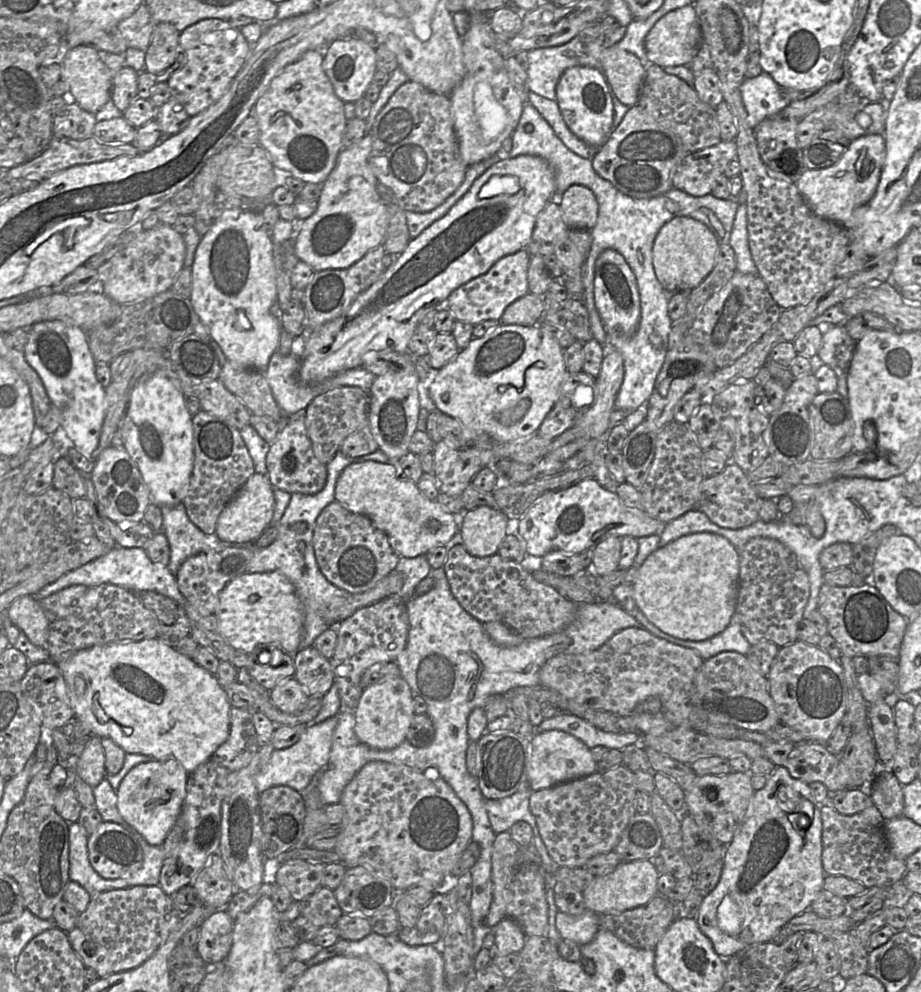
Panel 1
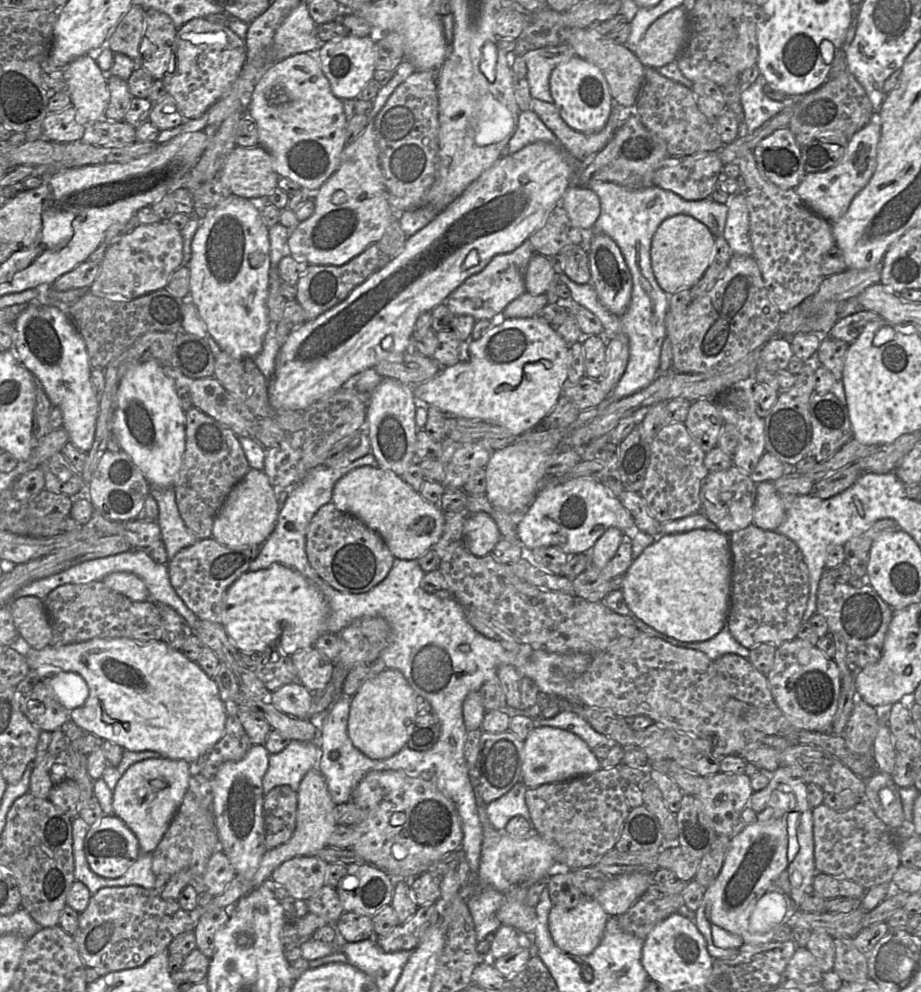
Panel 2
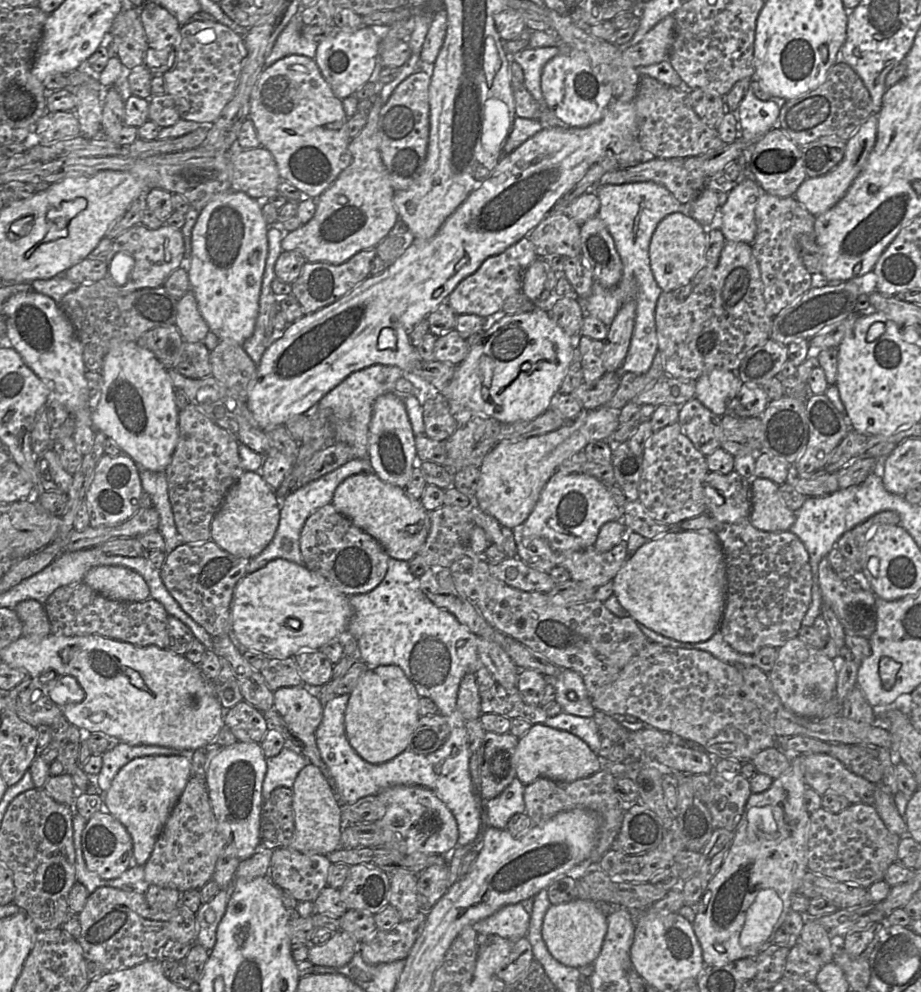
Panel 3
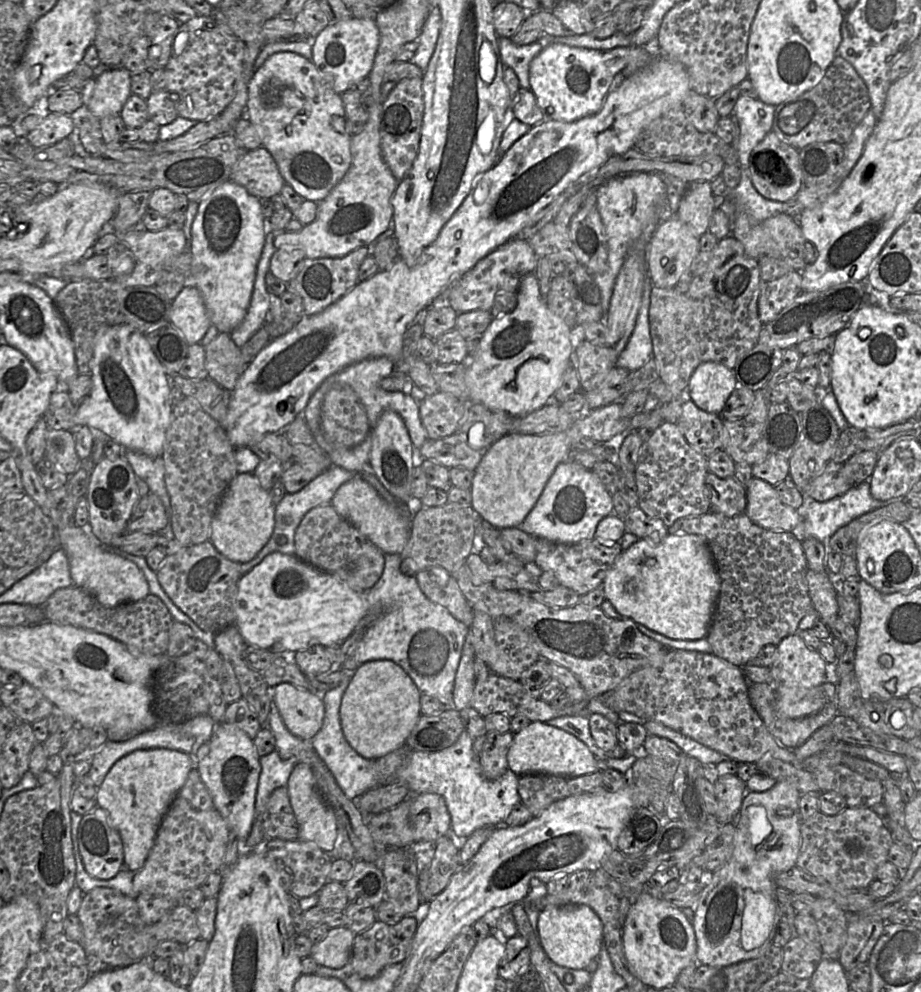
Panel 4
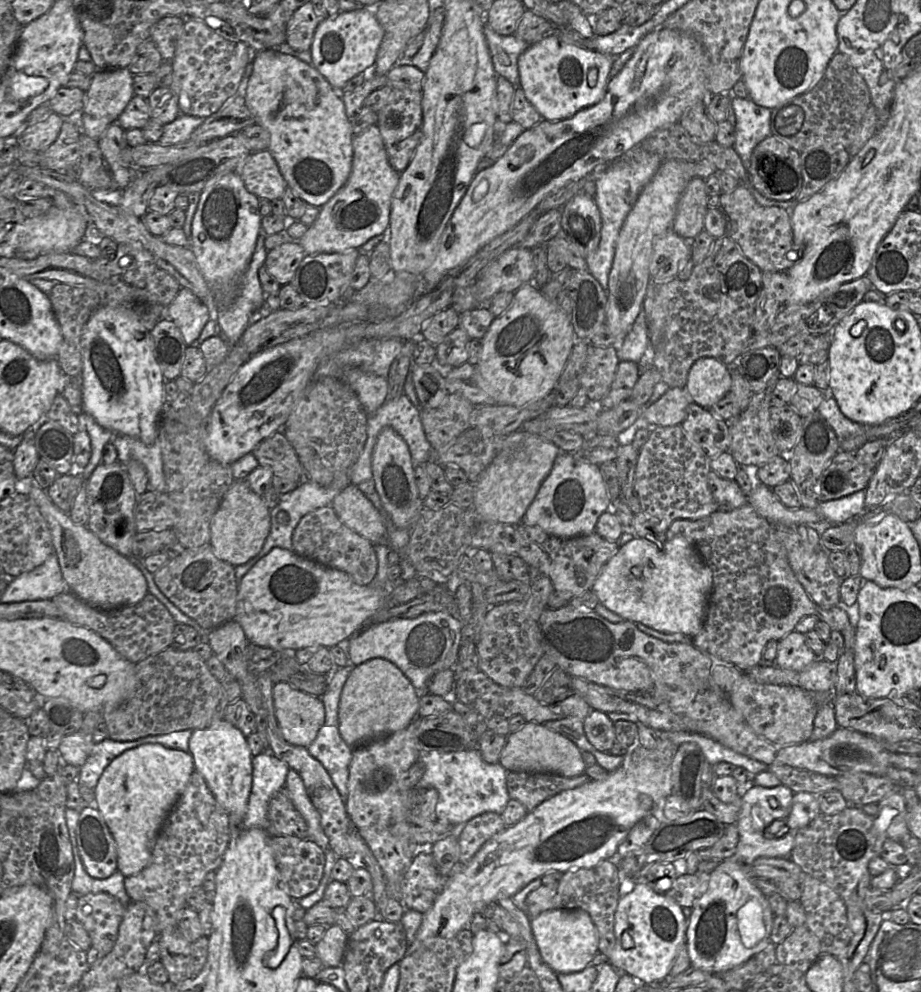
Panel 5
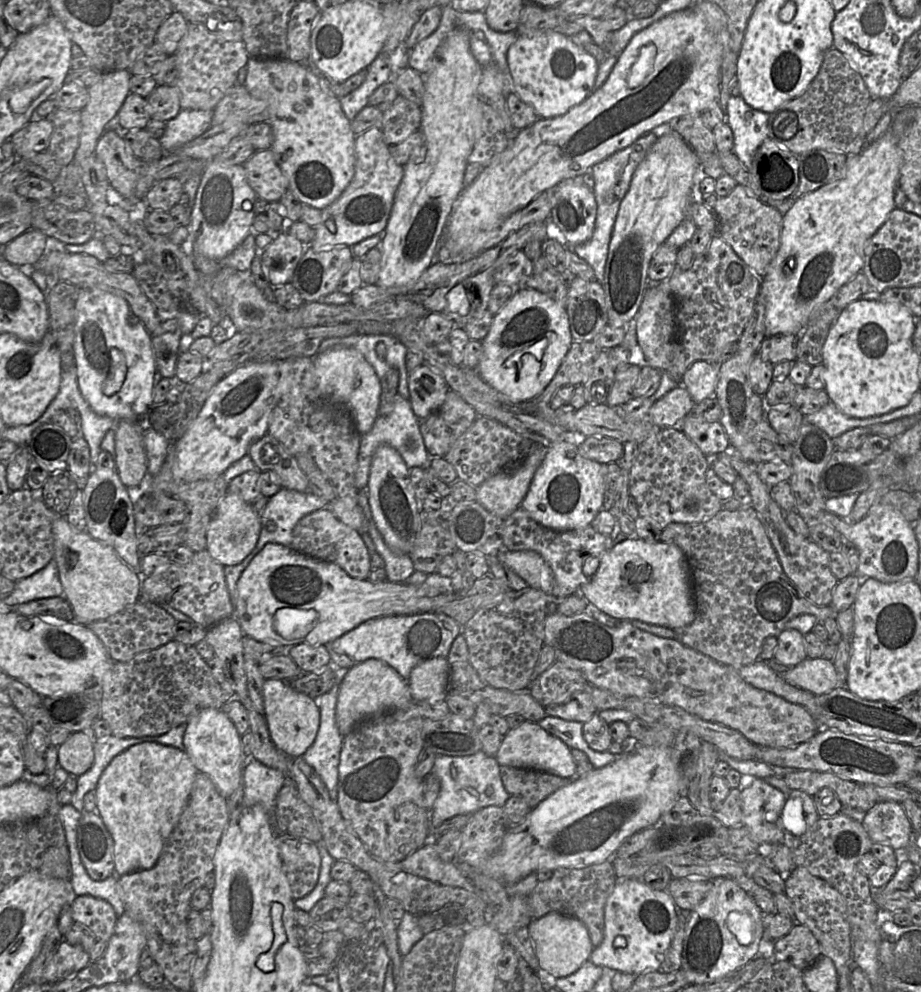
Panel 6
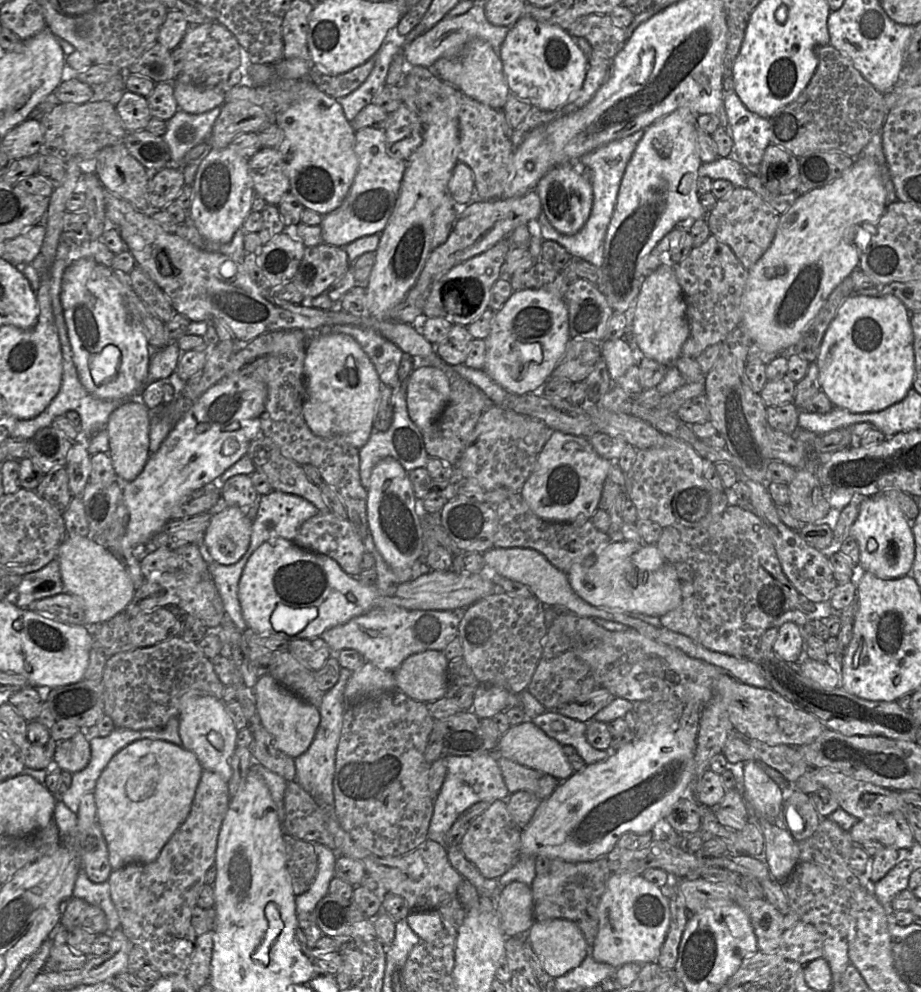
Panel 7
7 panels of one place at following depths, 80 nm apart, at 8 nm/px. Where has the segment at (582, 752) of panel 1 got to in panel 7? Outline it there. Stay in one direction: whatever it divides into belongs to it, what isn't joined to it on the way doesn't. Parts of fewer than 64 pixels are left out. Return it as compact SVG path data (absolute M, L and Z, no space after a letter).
M531 720L511 726L504 735L501 735L496 750L507 759L528 768L547 773L560 781L568 779L575 773L563 752L563 746L547 736Z

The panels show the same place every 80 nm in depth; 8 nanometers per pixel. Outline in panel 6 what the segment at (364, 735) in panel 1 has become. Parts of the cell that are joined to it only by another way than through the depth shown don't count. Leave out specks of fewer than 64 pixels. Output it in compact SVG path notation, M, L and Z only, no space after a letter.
M379 659L355 663L340 686L336 706L336 721L342 737L352 732L364 720L393 710L405 709L413 703L411 692L401 675Z

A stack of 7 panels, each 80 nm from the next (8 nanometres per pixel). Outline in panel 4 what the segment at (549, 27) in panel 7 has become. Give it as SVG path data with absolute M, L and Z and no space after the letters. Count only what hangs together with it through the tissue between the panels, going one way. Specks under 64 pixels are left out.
M657 37L643 46L617 47L611 50L594 50L550 43L531 61L529 68L530 90L547 119L574 122L600 111L612 90L615 75L633 58L637 47L645 48L653 57L661 55Z

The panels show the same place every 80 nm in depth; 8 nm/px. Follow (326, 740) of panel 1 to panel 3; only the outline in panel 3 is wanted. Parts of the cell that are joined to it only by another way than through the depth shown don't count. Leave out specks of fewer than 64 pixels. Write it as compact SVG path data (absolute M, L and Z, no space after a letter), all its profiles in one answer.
M283 747L281 752L266 758L267 770L262 783L263 801L277 787L292 788L299 772L310 764L308 758L297 751Z

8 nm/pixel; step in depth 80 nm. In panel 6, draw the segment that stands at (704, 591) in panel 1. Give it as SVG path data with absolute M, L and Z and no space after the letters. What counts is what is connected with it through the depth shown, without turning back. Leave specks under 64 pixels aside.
M639 538L616 543L600 558L597 571L579 588L579 594L601 611L626 620L640 620L676 629L695 619L690 568L675 544Z

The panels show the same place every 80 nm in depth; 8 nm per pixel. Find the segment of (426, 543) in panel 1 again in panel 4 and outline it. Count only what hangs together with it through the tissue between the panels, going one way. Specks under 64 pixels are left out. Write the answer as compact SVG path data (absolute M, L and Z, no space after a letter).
M355 477L342 484L335 492L331 506L342 519L356 528L384 554L400 555L409 540L414 505L390 505L361 477Z

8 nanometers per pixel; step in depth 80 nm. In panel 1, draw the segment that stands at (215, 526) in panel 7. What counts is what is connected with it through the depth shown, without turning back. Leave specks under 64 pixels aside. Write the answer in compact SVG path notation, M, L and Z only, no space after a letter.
M255 472L221 512L215 534L231 544L254 543L270 524L274 513L273 486L268 475Z

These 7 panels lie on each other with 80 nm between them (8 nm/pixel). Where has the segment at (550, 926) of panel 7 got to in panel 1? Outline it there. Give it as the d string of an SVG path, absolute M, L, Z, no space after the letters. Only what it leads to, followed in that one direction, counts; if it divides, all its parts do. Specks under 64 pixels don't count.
M588 909L579 916L558 911L555 926L561 938L583 945L589 943L599 930L599 915Z

